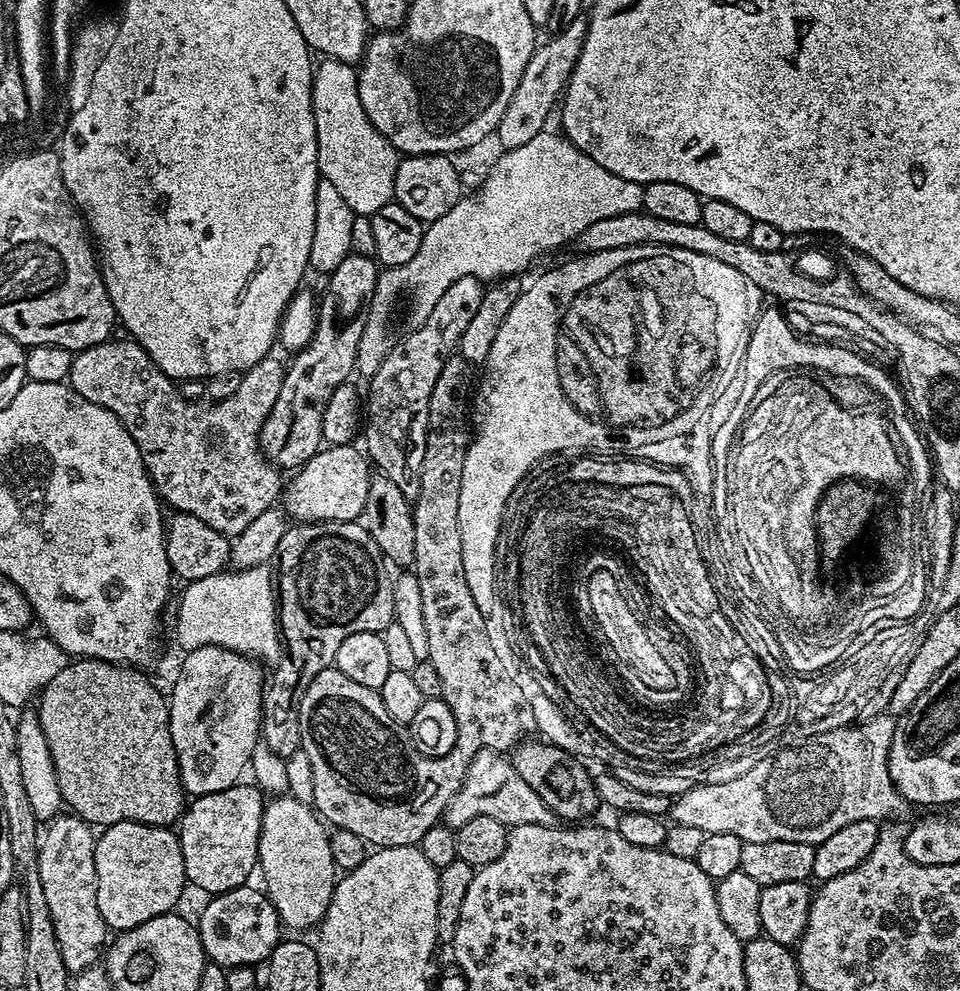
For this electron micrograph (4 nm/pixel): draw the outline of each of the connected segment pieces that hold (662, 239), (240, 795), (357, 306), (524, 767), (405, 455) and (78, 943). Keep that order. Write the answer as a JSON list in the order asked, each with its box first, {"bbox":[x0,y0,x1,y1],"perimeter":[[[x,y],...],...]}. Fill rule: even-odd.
[{"bbox":[574,210,828,305],"perimeter":[[[641,210],[630,214],[618,214],[614,218],[602,218],[602,222],[594,222],[594,226],[586,226],[586,230],[582,230],[582,234],[576,237],[574,244],[575,247],[580,247],[577,249],[584,254],[618,250],[639,244],[661,244],[671,248],[694,250],[694,254],[706,254],[706,258],[718,258],[718,262],[726,262],[726,266],[734,266],[734,270],[738,270],[747,278],[749,285],[780,299],[781,302],[803,300],[828,305],[828,300],[820,300],[820,296],[816,296],[820,288],[828,288],[828,280],[817,281],[802,274],[795,267],[795,257],[791,254],[789,256],[788,251],[755,250],[747,240],[730,242],[727,238],[721,238],[711,230],[706,230],[700,223],[685,226],[679,222],[665,222],[662,218],[654,218],[654,214]]]},{"bbox":[178,782,265,894],"perimeter":[[[241,782],[221,792],[197,796],[185,807],[178,821],[184,879],[207,894],[245,887],[258,868],[260,831],[265,793],[252,782]]]},{"bbox":[260,251,381,470],"perimeter":[[[354,251],[346,258],[342,258],[338,270],[327,273],[328,285],[324,288],[324,297],[321,295],[318,300],[314,334],[304,349],[291,357],[292,364],[290,360],[282,378],[282,390],[278,390],[278,402],[274,402],[260,431],[260,451],[277,468],[298,470],[310,458],[314,458],[316,452],[320,451],[323,441],[323,412],[326,410],[335,388],[347,383],[350,378],[348,375],[353,375],[358,341],[362,338],[362,330],[368,321],[368,306],[380,274],[381,269],[373,257],[363,256]]]},{"bbox":[510,740,598,822],"perimeter":[[[532,740],[511,749],[510,759],[514,770],[522,774],[522,779],[534,789],[534,794],[554,810],[554,814],[564,822],[580,822],[583,816],[598,808],[596,781],[593,773],[584,769],[585,761],[566,751],[559,743],[547,744],[544,740]]]},{"bbox":[362,276,485,501],"perimeter":[[[473,276],[458,278],[458,282],[450,282],[450,286],[446,286],[442,298],[438,298],[438,302],[434,302],[434,310],[430,310],[428,317],[415,325],[416,329],[405,340],[397,339],[393,343],[382,366],[378,366],[378,370],[367,381],[366,419],[362,424],[362,440],[364,438],[365,444],[363,447],[366,449],[369,461],[379,469],[383,476],[390,478],[390,482],[395,482],[398,490],[402,490],[402,494],[406,494],[406,498],[410,501],[415,501],[418,494],[422,454],[426,454],[430,390],[434,390],[434,382],[438,382],[438,374],[442,374],[442,366],[446,362],[446,358],[450,358],[450,354],[458,346],[466,326],[470,326],[470,321],[474,319],[474,313],[482,303],[484,290],[485,285]]]},{"bbox":[38,814,110,974],"perimeter":[[[75,814],[67,815],[56,816],[43,833],[38,874],[42,878],[42,890],[46,890],[46,906],[50,906],[50,918],[58,938],[58,950],[62,950],[62,962],[68,967],[69,973],[79,974],[101,959],[110,932],[98,910],[98,886],[94,870],[96,836],[93,825]]]}]

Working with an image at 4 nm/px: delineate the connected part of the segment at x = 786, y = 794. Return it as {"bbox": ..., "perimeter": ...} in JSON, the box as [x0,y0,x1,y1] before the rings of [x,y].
{"bbox":[671,714,910,846],"perimeter":[[[872,714],[859,722],[846,724],[843,728],[817,732],[811,737],[813,740],[809,744],[800,744],[797,748],[780,748],[773,756],[762,757],[757,764],[749,763],[745,773],[739,774],[736,778],[731,778],[728,782],[718,782],[717,784],[705,782],[686,790],[671,801],[671,819],[682,826],[695,826],[706,834],[734,834],[734,838],[743,840],[745,844],[750,842],[802,842],[813,846],[826,842],[826,838],[830,838],[830,834],[842,830],[842,826],[850,826],[850,822],[860,822],[862,820],[891,821],[888,820],[891,816],[900,816],[904,811],[909,811],[910,808],[904,795],[892,785],[890,770],[888,769],[888,751],[890,750],[890,742],[894,738],[896,722],[897,717],[891,714]]]}

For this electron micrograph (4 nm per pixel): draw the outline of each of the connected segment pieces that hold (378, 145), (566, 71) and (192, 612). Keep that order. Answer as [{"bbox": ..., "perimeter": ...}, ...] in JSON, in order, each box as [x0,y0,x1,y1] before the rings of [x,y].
[{"bbox":[312,58,401,216],"perimeter":[[[324,58],[312,73],[312,109],[318,142],[318,166],[323,180],[338,189],[338,194],[357,216],[371,216],[382,206],[393,203],[394,178],[401,157],[396,147],[378,130],[362,108],[358,94],[358,72],[353,65]]]},{"bbox":[495,18,588,149],"perimeter":[[[581,18],[552,34],[556,36],[550,37],[545,44],[544,41],[537,43],[530,62],[526,62],[526,70],[522,70],[522,82],[518,82],[518,90],[514,90],[514,98],[510,98],[510,106],[506,106],[506,114],[502,114],[500,124],[496,127],[495,135],[500,136],[501,149],[526,146],[530,138],[534,138],[549,127],[548,119],[551,116],[553,119],[554,109],[563,97],[568,79],[572,77],[587,34],[588,21]]]},{"bbox":[176,564,281,662],"perimeter":[[[259,564],[253,568],[225,570],[217,576],[187,581],[183,587],[180,605],[176,608],[176,640],[185,653],[214,646],[241,652],[260,662],[275,661],[281,655],[278,592],[271,567]]]}]

